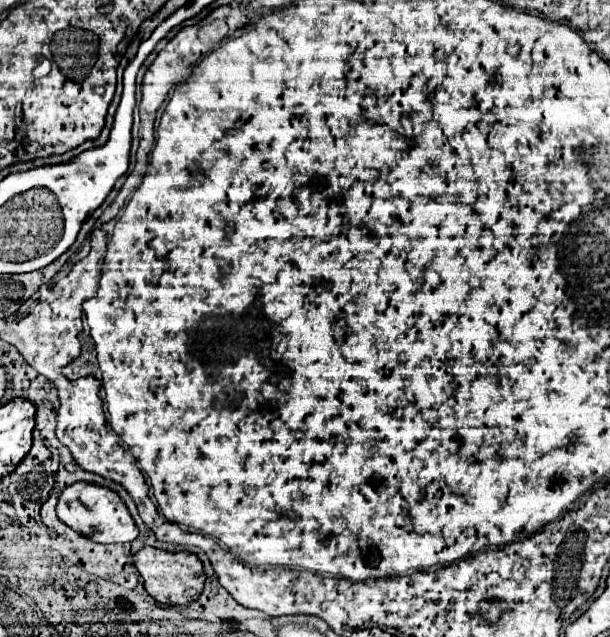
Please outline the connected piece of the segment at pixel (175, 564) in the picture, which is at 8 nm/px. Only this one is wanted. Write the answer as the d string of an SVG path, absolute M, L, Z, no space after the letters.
M142 547L138 553L134 553L132 559L138 573L144 579L144 589L156 601L164 605L182 605L182 603L196 601L200 597L206 577L204 577L202 561L194 553L188 551L170 553L170 551L160 551L156 547Z

